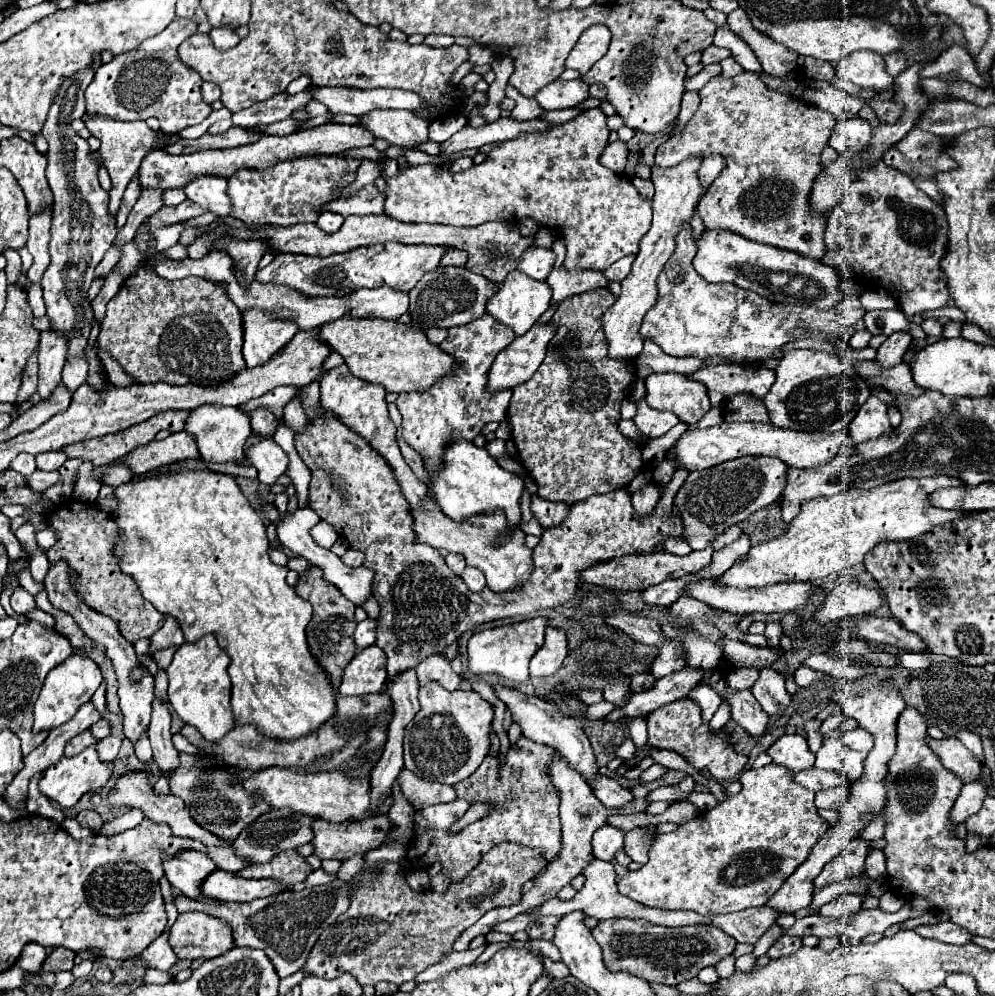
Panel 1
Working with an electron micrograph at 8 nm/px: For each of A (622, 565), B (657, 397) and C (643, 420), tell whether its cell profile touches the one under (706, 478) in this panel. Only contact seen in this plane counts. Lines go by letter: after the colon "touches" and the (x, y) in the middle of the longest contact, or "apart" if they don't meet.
A: touches (700, 549)
B: apart
C: apart

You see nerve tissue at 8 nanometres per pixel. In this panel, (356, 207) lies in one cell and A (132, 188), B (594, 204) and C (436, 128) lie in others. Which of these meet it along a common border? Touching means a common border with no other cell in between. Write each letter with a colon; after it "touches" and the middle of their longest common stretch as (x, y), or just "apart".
A: apart
B: touches (384, 204)
C: apart

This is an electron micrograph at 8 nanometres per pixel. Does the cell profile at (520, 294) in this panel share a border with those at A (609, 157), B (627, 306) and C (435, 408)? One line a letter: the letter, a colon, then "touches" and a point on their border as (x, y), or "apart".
A: apart
B: apart
C: touches (502, 322)

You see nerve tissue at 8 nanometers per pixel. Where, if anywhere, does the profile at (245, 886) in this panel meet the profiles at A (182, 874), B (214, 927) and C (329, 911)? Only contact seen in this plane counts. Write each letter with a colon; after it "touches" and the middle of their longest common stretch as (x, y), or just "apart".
A: touches (203, 882)
B: apart
C: touches (250, 900)

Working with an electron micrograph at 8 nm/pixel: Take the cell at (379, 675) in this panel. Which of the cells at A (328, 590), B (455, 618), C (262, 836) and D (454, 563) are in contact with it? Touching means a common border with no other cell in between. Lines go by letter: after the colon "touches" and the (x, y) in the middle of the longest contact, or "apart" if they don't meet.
A: touches (343, 671)
B: touches (386, 660)
C: apart
D: apart

